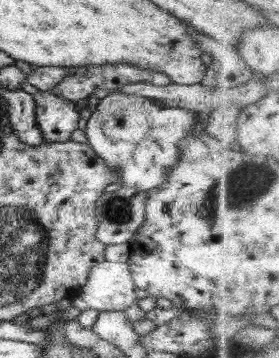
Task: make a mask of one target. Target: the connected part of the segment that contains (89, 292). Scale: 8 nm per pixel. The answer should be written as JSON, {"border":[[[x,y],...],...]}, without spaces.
{"border":[[[104,260],[94,265],[87,281],[72,297],[72,306],[76,306],[81,311],[89,308],[98,311],[123,311],[139,300],[136,297],[136,293],[134,293],[134,288],[136,287],[128,263],[122,264],[122,262],[108,262]]]}

